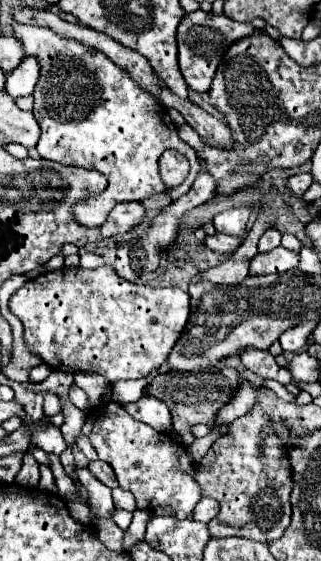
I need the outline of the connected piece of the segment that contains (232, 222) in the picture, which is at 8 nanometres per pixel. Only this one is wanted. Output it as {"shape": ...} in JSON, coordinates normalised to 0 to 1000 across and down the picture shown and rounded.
{"shape":[[[760,369],[717,373],[717,376],[698,376],[698,380],[673,383],[667,405],[673,405],[673,412],[692,412],[692,415],[704,415],[704,419],[754,422],[754,419],[766,419],[773,387],[779,387],[779,376],[760,373]]]}

